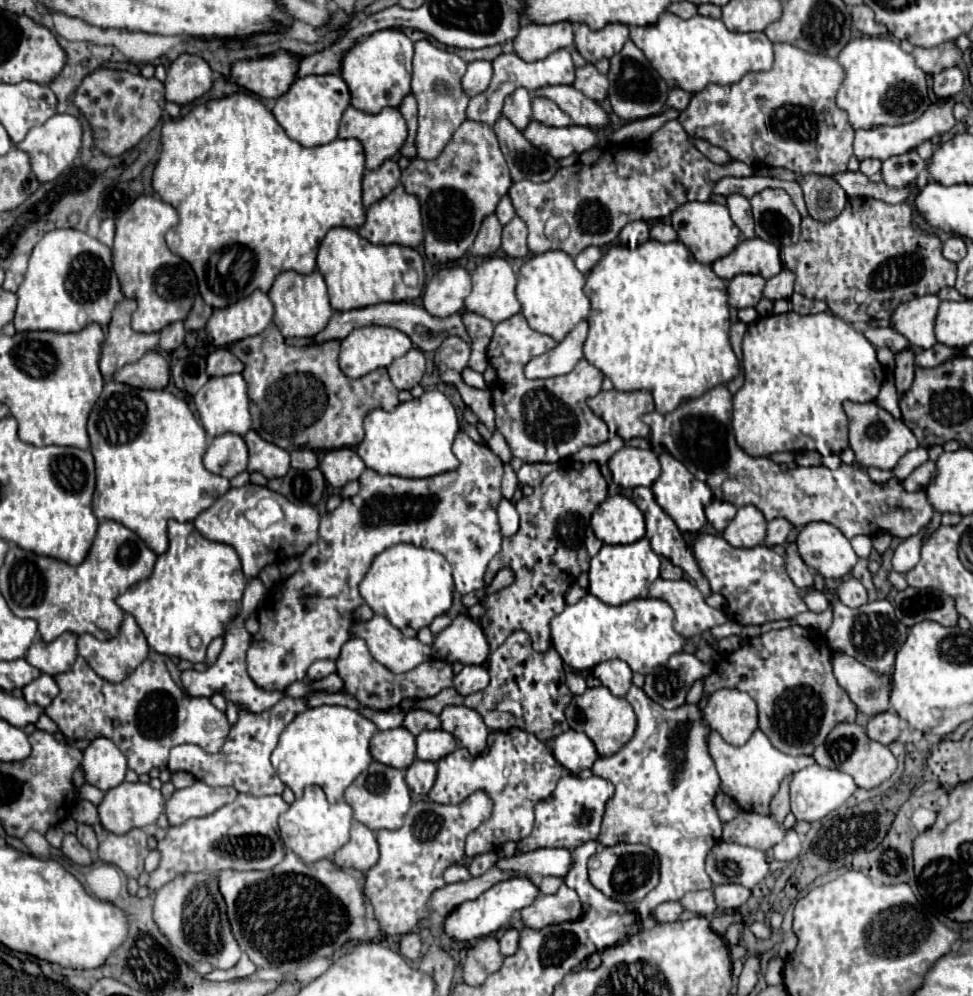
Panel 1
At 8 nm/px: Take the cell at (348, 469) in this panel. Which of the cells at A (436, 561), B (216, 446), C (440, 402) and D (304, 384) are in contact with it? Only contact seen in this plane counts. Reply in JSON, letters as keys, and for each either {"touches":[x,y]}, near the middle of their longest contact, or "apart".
{"A":"apart","B":"apart","C":{"touches":[360,457]},"D":{"touches":[337,448]}}

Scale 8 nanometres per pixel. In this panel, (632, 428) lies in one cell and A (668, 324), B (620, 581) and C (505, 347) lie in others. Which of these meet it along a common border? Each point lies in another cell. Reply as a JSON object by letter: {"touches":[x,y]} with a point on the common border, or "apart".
{"A":{"touches":[639,390]},"B":"apart","C":{"touches":[590,407]}}

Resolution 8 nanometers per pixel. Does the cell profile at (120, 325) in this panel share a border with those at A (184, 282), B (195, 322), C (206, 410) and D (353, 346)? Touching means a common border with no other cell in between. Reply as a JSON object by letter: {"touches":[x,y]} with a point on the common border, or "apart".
{"A":{"touches":[132,314]},"B":"apart","C":"apart","D":"apart"}

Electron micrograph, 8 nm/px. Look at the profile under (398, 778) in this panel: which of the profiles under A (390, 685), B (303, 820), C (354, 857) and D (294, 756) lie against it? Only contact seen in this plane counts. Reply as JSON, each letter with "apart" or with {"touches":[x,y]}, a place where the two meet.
{"A":"apart","B":{"touches":[350,807]},"C":{"touches":[364,824]},"D":{"touches":[356,777]}}

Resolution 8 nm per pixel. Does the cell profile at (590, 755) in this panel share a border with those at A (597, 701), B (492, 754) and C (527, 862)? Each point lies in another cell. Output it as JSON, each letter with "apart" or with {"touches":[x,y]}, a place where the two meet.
{"A":{"touches":[589,738]},"B":{"touches":[557,759]},"C":"apart"}

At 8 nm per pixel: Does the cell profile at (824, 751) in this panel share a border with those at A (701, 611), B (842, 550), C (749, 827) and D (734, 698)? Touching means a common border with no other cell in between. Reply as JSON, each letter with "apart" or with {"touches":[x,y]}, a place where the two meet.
{"A":"apart","B":"apart","C":"apart","D":"apart"}

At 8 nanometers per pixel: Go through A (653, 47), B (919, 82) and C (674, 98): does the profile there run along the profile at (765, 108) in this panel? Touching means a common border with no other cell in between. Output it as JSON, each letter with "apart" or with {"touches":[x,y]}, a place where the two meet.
{"A":{"touches":[742,76]},"B":{"touches":[835,96]},"C":{"touches":[688,104]}}

